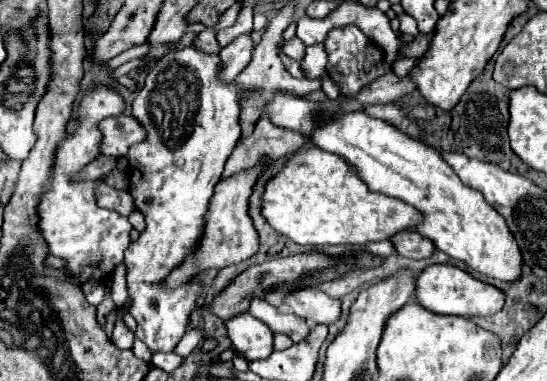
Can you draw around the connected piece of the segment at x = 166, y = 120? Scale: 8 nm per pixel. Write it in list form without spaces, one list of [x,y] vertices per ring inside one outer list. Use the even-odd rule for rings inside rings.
[[[192,46],[180,52],[168,52],[158,60],[158,64],[154,64],[148,70],[146,82],[140,88],[136,100],[132,102],[132,114],[146,128],[148,138],[142,144],[134,144],[134,148],[128,150],[130,194],[134,196],[138,210],[144,214],[148,226],[140,234],[140,238],[126,248],[124,264],[130,314],[138,322],[138,330],[134,332],[134,336],[136,340],[142,340],[152,352],[174,352],[184,332],[190,330],[190,316],[200,308],[198,306],[198,298],[202,296],[200,282],[188,280],[176,290],[170,290],[166,286],[166,278],[172,274],[172,270],[180,268],[184,260],[200,244],[210,200],[214,196],[214,186],[220,180],[224,164],[240,138],[238,92],[234,84],[222,84],[216,78],[218,64],[220,64],[218,56],[208,56],[204,52],[194,50]]]

